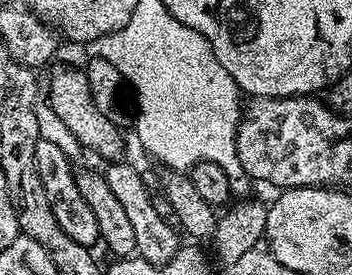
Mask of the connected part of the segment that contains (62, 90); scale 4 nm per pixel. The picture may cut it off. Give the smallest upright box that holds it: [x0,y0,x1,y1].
[47,65,125,163]

